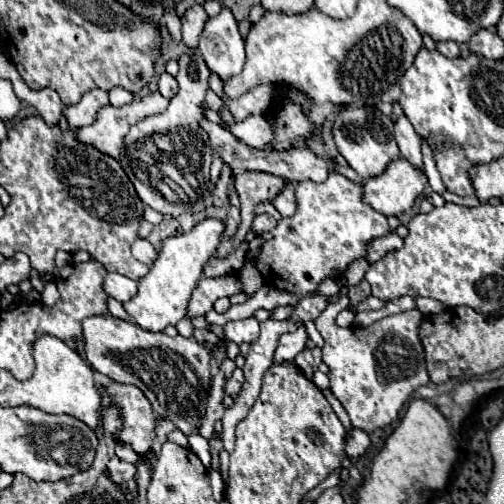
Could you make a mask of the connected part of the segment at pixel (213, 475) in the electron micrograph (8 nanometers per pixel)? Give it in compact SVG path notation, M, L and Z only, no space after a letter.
M211 470L209 472L210 484L212 488L213 498L220 502L224 499L226 485L220 475L216 470Z

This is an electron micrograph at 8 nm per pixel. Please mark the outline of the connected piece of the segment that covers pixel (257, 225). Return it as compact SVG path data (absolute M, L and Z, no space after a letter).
M255 217L251 229L253 229L255 235L261 235L261 233L267 233L267 231L273 231L275 225L277 225L277 221L273 217Z

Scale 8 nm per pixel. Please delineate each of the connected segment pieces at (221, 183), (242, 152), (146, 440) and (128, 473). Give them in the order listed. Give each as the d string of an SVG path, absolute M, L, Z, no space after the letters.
M225 165L223 171L221 171L221 177L219 177L217 185L215 185L215 191L213 191L213 203L217 207L227 203L227 185L229 185L229 179L231 179L231 169Z
M207 119L201 121L201 127L209 133L209 139L211 139L211 145L213 145L213 151L217 155L221 155L221 159L233 169L233 173L241 173L245 169L249 171L263 171L263 173L271 173L271 175L277 175L277 177L283 177L291 183L299 183L299 181L315 181L315 183L323 183L331 169L329 169L329 163L315 151L311 149L289 149L289 151L265 151L265 149L253 149L249 145L245 145L243 141L239 141L233 133L229 133L227 129L223 129L221 125L217 123L211 123Z
M111 383L107 387L107 395L103 397L103 407L115 403L121 409L123 429L117 439L131 445L137 455L145 455L151 449L155 437L155 415L149 399L145 399L143 391L133 385Z
M113 457L109 461L109 465L107 465L107 471L109 471L111 479L121 485L121 483L127 483L127 481L133 481L135 479L137 465L135 463L127 463L127 461L119 459L119 457Z

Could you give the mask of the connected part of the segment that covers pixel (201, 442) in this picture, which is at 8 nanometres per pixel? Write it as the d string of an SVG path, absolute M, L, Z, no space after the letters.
M191 435L189 437L191 443L191 451L203 461L205 467L211 467L211 449L209 449L209 441L201 435Z

